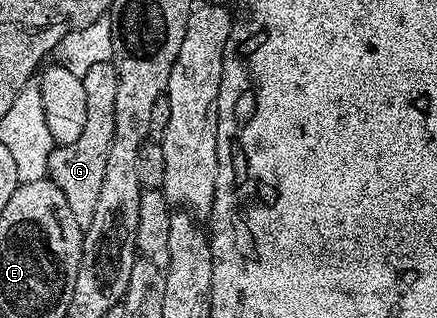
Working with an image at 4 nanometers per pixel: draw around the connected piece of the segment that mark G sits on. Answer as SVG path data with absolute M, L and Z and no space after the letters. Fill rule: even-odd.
M104 61L95 63L95 67L90 67L87 75L80 79L87 97L87 124L75 143L54 148L49 157L47 177L59 187L59 191L63 191L71 215L75 215L77 222L84 227L91 223L91 215L95 215L95 203L99 203L99 191L103 187L103 170L107 167L107 151L111 149L111 135L115 129L117 72L112 63Z

